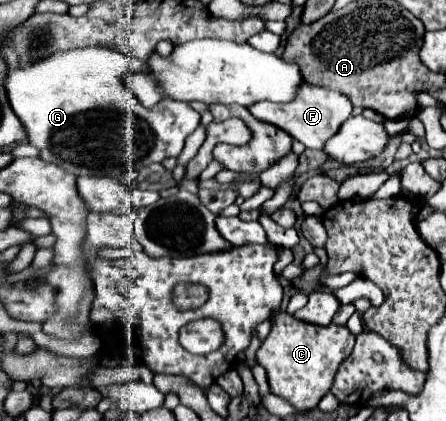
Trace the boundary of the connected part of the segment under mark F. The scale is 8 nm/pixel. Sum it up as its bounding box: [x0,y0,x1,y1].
[248,82,352,150]

